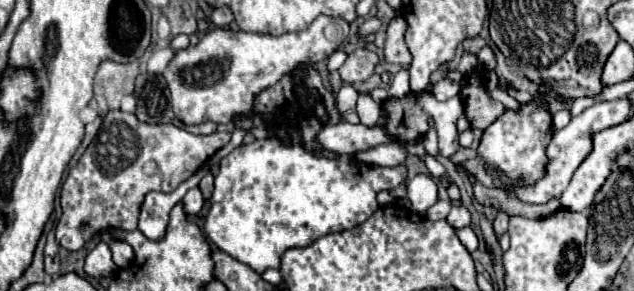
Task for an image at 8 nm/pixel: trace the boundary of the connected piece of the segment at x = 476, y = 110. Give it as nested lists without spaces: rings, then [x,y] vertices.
[[[478,71],[466,75],[466,87],[460,95],[464,101],[464,113],[474,129],[486,129],[504,111],[504,105],[500,101],[492,101],[488,97]]]

